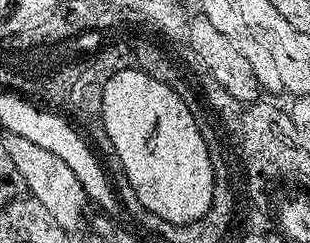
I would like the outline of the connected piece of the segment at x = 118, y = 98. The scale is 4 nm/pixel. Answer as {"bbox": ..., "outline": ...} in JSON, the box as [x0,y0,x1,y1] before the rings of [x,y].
{"bbox":[101,66,215,224],"outline":[[[124,66],[103,84],[103,111],[101,119],[103,129],[111,139],[109,148],[119,159],[123,172],[129,183],[135,187],[144,209],[157,214],[163,220],[174,224],[192,224],[211,209],[213,190],[215,189],[215,172],[207,149],[199,120],[193,108],[176,94],[165,82],[150,76],[138,67]]]}

